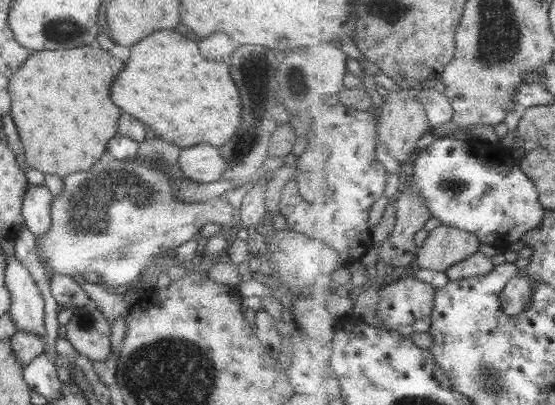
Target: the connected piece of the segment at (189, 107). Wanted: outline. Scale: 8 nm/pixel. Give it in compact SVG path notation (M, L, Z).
M168 29L141 38L130 48L126 66L110 84L110 100L150 126L156 138L179 148L204 142L219 148L240 122L238 92L228 76L228 66L200 58L192 40Z

